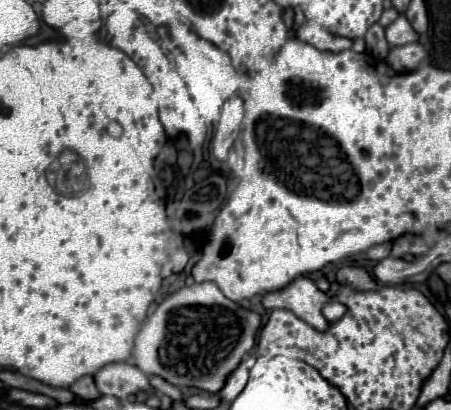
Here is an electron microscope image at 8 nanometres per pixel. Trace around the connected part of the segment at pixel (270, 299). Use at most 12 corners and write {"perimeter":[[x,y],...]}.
{"perimeter":[[300,276],[262,296],[264,308],[286,308],[316,330],[328,328],[330,298]]}

